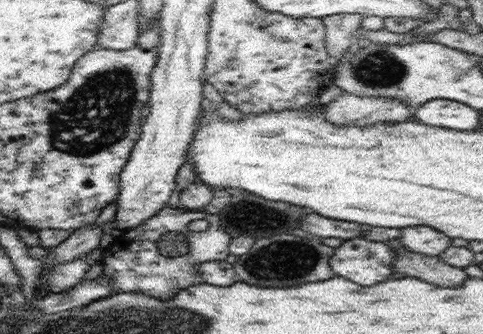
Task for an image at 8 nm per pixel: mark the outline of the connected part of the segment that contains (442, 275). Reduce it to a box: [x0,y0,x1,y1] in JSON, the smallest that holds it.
[394,248,466,288]

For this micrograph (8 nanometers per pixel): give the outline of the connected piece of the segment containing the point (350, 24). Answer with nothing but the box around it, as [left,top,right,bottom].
[322,14,364,61]

